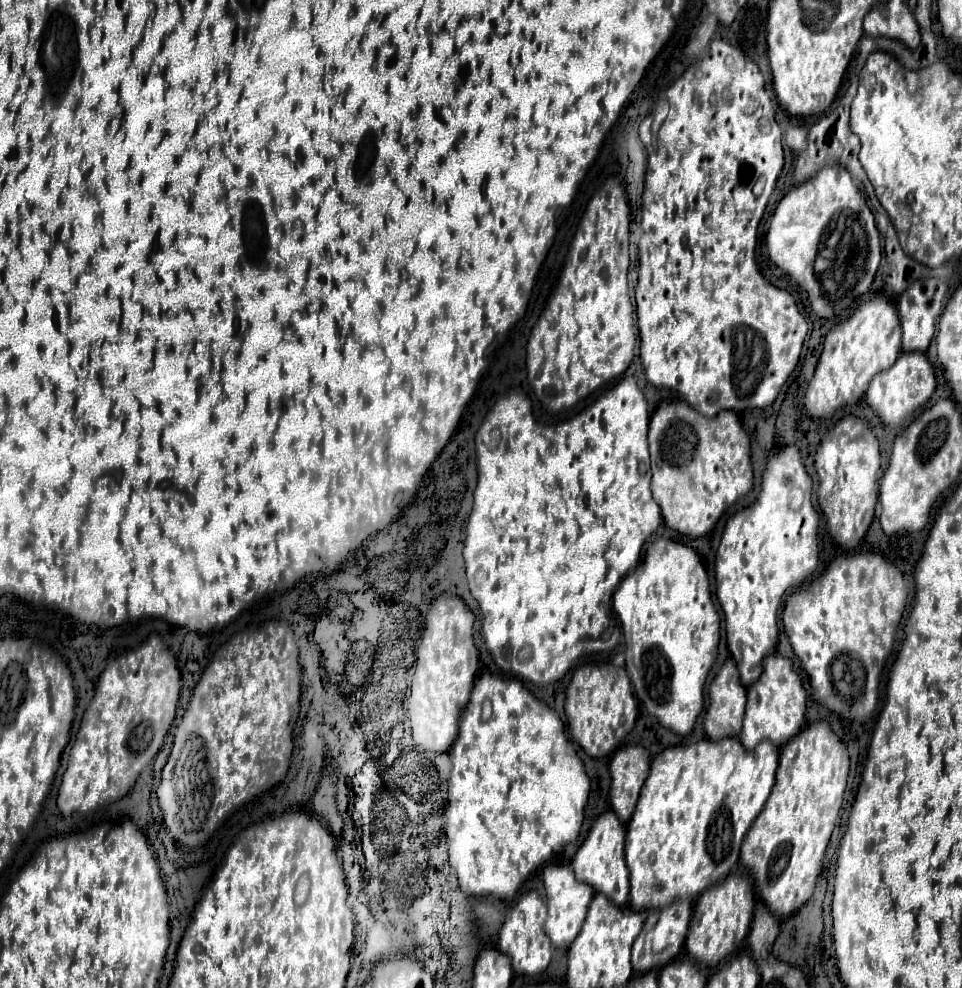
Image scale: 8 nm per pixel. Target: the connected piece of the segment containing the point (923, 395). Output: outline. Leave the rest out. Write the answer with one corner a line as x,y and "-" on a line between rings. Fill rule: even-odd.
900,353
894,367
878,373
872,379
866,393
866,403
880,417
884,425
900,429
906,423
910,423
910,419
930,401
934,389
936,389
936,377
928,357
924,353

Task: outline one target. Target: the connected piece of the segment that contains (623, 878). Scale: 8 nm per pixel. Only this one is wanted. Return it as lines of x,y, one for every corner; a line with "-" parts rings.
606,811
594,821
586,841
580,845
578,853
572,859
572,869
576,873
576,879
592,885
598,893
606,895
614,905
622,907
628,905
628,893
630,893
628,867
624,861
624,837
626,837
624,825
612,811

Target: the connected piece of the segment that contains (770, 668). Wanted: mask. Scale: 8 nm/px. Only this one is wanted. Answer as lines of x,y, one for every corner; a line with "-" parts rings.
772,653
764,661
764,671
760,679
748,687
748,703
740,741
746,749
754,749
760,741
772,741
776,747
784,747
804,727
806,723
804,713
806,713
806,691
802,687
802,679
794,671
790,659

